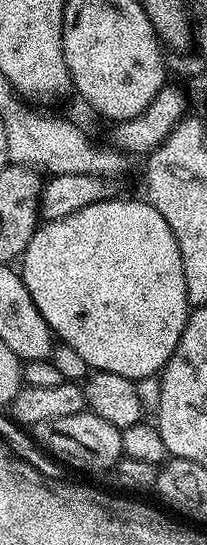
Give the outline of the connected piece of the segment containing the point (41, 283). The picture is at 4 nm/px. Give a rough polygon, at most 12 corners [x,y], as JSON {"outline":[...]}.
{"outline":[[151,202],[37,227],[34,306],[89,369],[138,381],[190,305]]}

